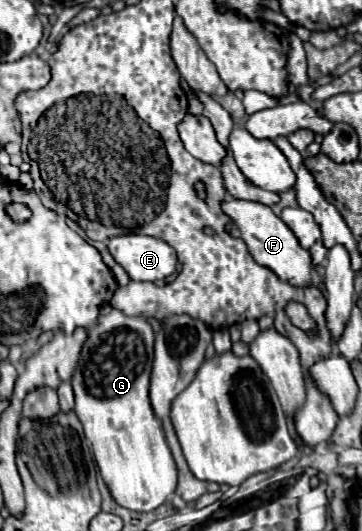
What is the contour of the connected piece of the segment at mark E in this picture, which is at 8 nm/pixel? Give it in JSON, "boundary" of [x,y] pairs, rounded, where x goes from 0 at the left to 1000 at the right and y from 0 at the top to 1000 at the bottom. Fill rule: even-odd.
{"boundary":[[[345,441],[301,452],[307,482],[345,505],[362,527],[445,531],[489,505],[489,475],[445,448]]]}

